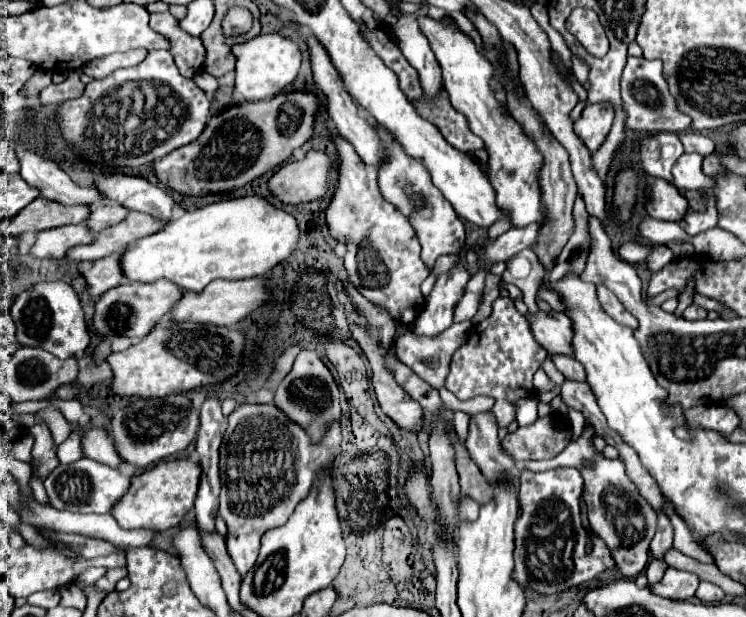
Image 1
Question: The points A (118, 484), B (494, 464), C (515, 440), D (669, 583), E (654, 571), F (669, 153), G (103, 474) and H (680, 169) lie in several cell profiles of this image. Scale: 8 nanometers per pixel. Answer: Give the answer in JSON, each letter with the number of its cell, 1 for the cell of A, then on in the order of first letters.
{"A":1,"B":2,"C":3,"D":4,"E":5,"F":6,"G":1,"H":7}

